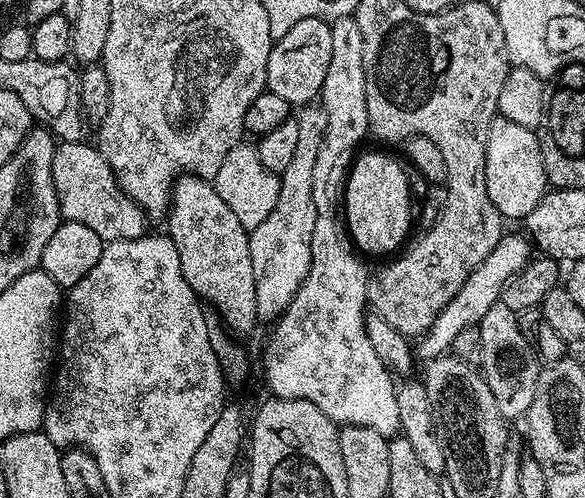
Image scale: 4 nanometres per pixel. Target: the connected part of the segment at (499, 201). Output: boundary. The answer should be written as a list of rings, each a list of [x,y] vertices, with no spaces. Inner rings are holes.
[[[498,115],[489,126],[485,146],[485,186],[493,206],[503,215],[504,221],[523,222],[537,207],[537,202],[549,190],[543,146],[536,129],[518,126]]]

